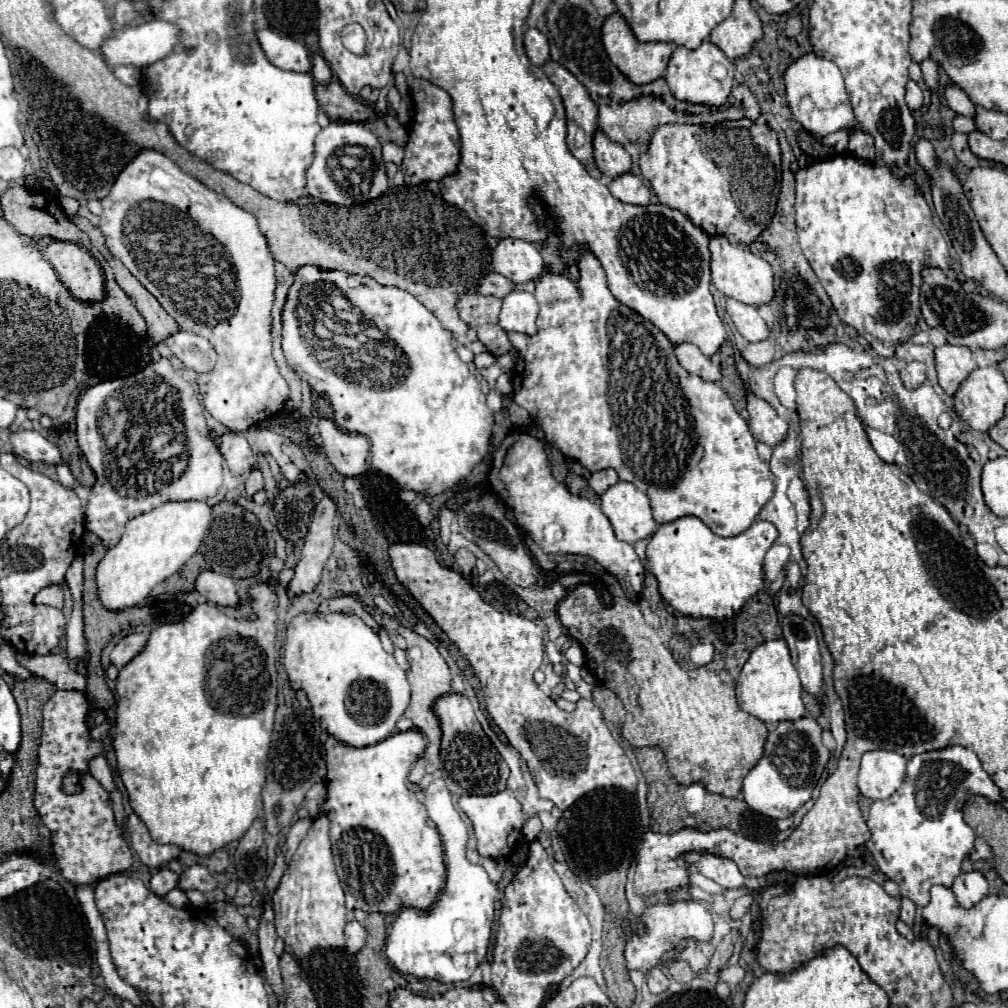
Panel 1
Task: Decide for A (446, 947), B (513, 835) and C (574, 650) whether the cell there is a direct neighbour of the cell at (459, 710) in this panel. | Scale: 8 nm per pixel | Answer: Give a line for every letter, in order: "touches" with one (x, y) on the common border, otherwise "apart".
A: touches (445, 782)
B: touches (485, 794)
C: apart

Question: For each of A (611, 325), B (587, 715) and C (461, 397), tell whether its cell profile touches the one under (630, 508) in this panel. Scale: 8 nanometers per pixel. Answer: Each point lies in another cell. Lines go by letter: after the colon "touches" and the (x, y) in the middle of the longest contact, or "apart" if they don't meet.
A: touches (645, 494)
B: apart
C: apart

